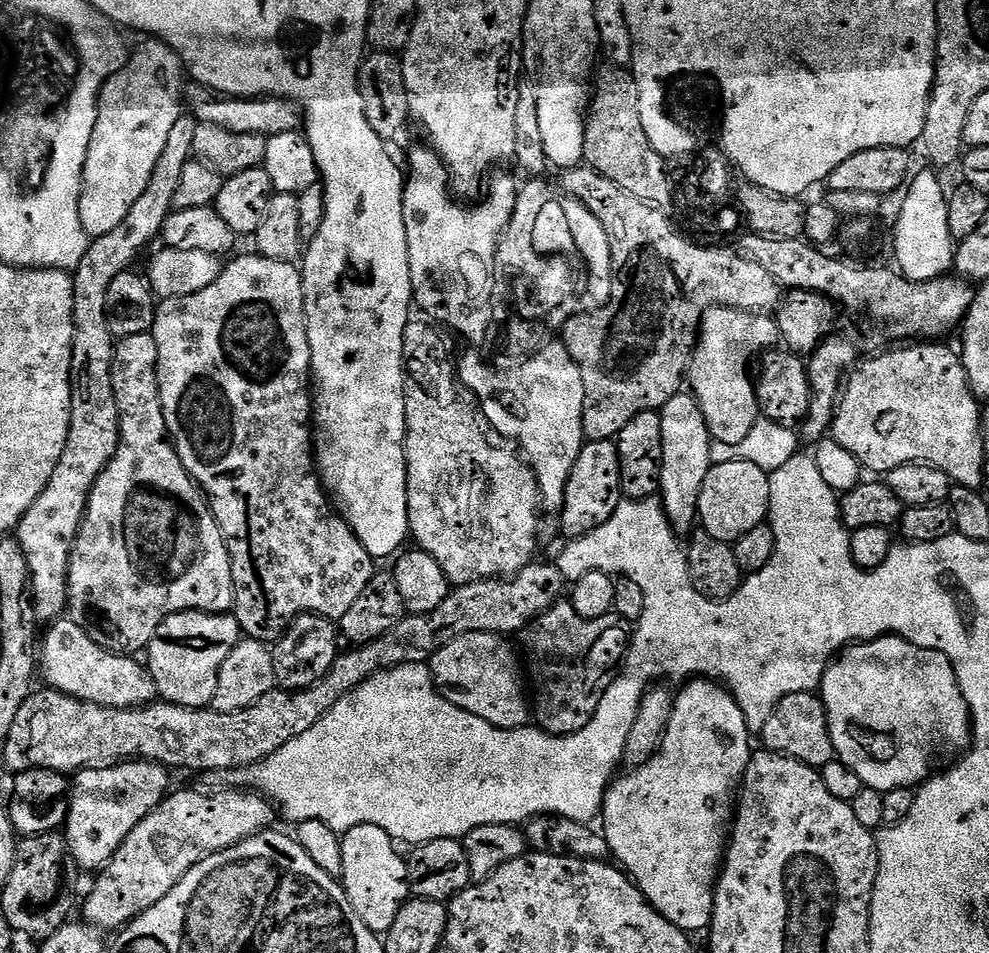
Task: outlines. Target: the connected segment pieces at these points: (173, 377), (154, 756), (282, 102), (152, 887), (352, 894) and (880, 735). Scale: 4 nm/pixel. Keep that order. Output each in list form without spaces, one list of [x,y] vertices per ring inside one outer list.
[[[259,254],[251,255],[237,255],[232,258],[237,260],[229,259],[224,264],[222,274],[218,274],[218,279],[211,286],[206,286],[206,290],[198,290],[198,294],[160,300],[156,305],[156,321],[151,333],[154,342],[158,342],[158,382],[168,435],[176,446],[178,458],[182,458],[182,466],[186,466],[186,470],[196,479],[207,496],[208,505],[211,506],[214,518],[222,530],[232,559],[232,582],[236,590],[234,615],[240,624],[240,631],[249,640],[275,642],[298,617],[308,612],[324,616],[333,622],[339,621],[340,616],[346,614],[350,606],[354,606],[358,594],[362,594],[362,590],[366,590],[366,586],[372,580],[374,557],[366,550],[366,546],[362,546],[362,542],[358,542],[348,521],[334,507],[320,482],[320,474],[316,471],[314,432],[310,427],[314,420],[314,400],[310,395],[312,355],[308,341],[304,277],[301,269],[296,264],[274,262]]]
[[[533,562],[528,564],[520,572],[507,578],[497,578],[495,580],[479,580],[478,582],[470,582],[453,587],[448,593],[446,602],[442,602],[442,606],[438,606],[434,610],[430,610],[430,614],[406,614],[399,622],[398,626],[394,626],[394,630],[386,630],[386,634],[382,634],[382,638],[374,638],[374,642],[369,644],[361,644],[359,646],[349,647],[347,650],[341,651],[336,657],[334,666],[330,666],[330,670],[326,670],[326,674],[322,678],[318,678],[318,682],[314,682],[314,686],[303,688],[297,692],[285,692],[283,690],[274,690],[270,694],[266,694],[258,702],[254,702],[254,706],[250,706],[246,710],[238,710],[237,712],[218,712],[215,708],[209,706],[207,708],[187,708],[186,706],[178,706],[167,702],[153,702],[146,704],[142,708],[111,708],[110,706],[102,706],[101,704],[91,704],[85,700],[79,700],[73,696],[67,696],[65,692],[57,692],[55,688],[45,687],[45,692],[40,690],[33,691],[30,698],[26,698],[26,702],[22,706],[22,710],[18,710],[18,718],[14,718],[13,724],[10,726],[10,738],[2,746],[4,752],[4,760],[8,763],[8,768],[12,774],[23,774],[26,770],[34,770],[35,768],[45,768],[51,772],[63,772],[65,774],[75,774],[82,768],[102,768],[127,762],[130,760],[150,760],[156,764],[163,764],[169,770],[175,768],[189,768],[192,772],[216,772],[221,774],[227,773],[229,770],[237,768],[248,768],[251,764],[257,764],[259,760],[265,760],[270,754],[274,754],[274,750],[278,750],[282,746],[286,746],[286,742],[290,742],[290,738],[298,738],[298,734],[306,734],[306,730],[310,730],[310,726],[314,726],[314,722],[318,722],[318,718],[322,718],[330,710],[334,710],[334,706],[338,706],[338,702],[342,702],[342,698],[346,698],[346,694],[350,694],[358,686],[362,686],[362,682],[366,682],[374,674],[385,672],[387,668],[397,668],[398,666],[406,666],[407,664],[428,664],[434,654],[438,654],[438,650],[442,650],[442,646],[446,646],[446,642],[454,642],[454,638],[462,638],[462,634],[470,634],[471,632],[494,632],[498,636],[505,638],[511,637],[513,634],[519,634],[524,631],[525,626],[534,618],[538,618],[546,610],[553,608],[561,599],[560,596],[565,595],[566,581],[561,574],[559,567],[555,563],[540,564],[541,562]]]
[[[192,82],[186,88],[186,104],[191,115],[195,116],[201,124],[222,126],[222,130],[230,130],[234,134],[258,134],[269,138],[290,131],[299,132],[302,128],[302,113],[299,107],[292,101],[278,96],[255,98],[228,96],[225,92],[215,92],[212,88]]]
[[[223,786],[224,788],[208,788],[199,792],[196,788],[188,788],[185,792],[173,791],[164,797],[159,804],[130,834],[126,834],[126,842],[118,846],[114,858],[105,864],[92,893],[84,900],[83,919],[87,923],[96,925],[101,930],[108,928],[123,929],[132,920],[138,919],[150,906],[162,902],[178,882],[182,882],[184,875],[198,862],[210,858],[210,854],[218,854],[256,832],[263,832],[273,827],[272,819],[277,819],[278,812],[271,800],[265,798],[255,790],[245,790],[240,786]]]
[[[363,824],[354,826],[349,832],[343,833],[340,841],[342,846],[342,874],[339,879],[344,886],[344,893],[350,898],[350,906],[366,922],[366,926],[374,933],[387,934],[390,926],[394,926],[394,918],[398,918],[398,910],[408,903],[410,899],[410,889],[408,887],[408,862],[398,849],[397,841],[393,840],[382,826],[373,824]]]
[[[879,636],[877,640],[848,645],[824,671],[818,695],[826,706],[830,738],[834,742],[836,759],[846,766],[850,766],[850,770],[854,770],[854,774],[858,774],[858,778],[862,778],[865,788],[873,788],[883,793],[895,788],[915,789],[929,779],[930,773],[933,771],[933,769],[931,770],[932,763],[935,762],[936,756],[959,757],[972,743],[972,712],[968,708],[968,703],[962,694],[962,690],[956,684],[956,675],[952,669],[952,663],[946,658],[946,654],[935,652],[929,648],[919,648],[900,636]]]

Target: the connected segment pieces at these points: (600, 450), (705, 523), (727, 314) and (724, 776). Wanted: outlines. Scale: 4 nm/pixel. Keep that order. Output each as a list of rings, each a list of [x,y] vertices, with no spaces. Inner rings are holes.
[[[587,441],[578,454],[578,462],[574,462],[574,470],[570,470],[570,478],[566,482],[566,498],[558,513],[560,528],[565,532],[565,537],[585,536],[598,530],[598,526],[610,522],[621,499],[620,455],[616,441]]]
[[[740,460],[723,462],[722,465],[713,464],[706,474],[706,482],[702,482],[702,494],[698,498],[698,524],[703,531],[710,534],[710,538],[718,538],[722,542],[735,545],[742,534],[754,530],[754,526],[768,520],[768,507],[770,506],[769,473],[759,469],[753,462]]]
[[[709,308],[700,323],[700,339],[692,355],[692,367],[686,377],[691,395],[696,397],[698,406],[706,418],[708,433],[713,441],[730,444],[741,443],[756,421],[761,419],[760,407],[756,401],[756,386],[753,373],[748,373],[748,363],[755,361],[765,350],[772,350],[781,343],[780,328],[771,315],[759,312],[743,312],[740,308]]]
[[[693,678],[687,681],[681,688],[684,689],[680,693],[678,691],[675,693],[672,717],[668,723],[664,741],[660,743],[660,751],[649,758],[641,768],[625,771],[624,777],[621,775],[619,778],[613,779],[612,783],[608,785],[608,792],[604,796],[604,806],[602,809],[602,821],[604,820],[602,834],[608,843],[609,853],[613,857],[617,856],[615,859],[623,865],[628,875],[636,881],[649,904],[658,909],[674,926],[678,926],[686,933],[695,934],[695,932],[700,931],[703,933],[712,923],[712,907],[714,906],[714,898],[716,897],[714,889],[722,871],[722,861],[726,855],[726,841],[729,839],[730,829],[734,823],[734,809],[737,807],[738,793],[741,791],[744,782],[744,771],[746,771],[748,763],[752,760],[754,751],[752,740],[754,740],[754,736],[748,730],[748,723],[738,706],[738,702],[731,692],[717,683],[717,681],[707,678]]]

